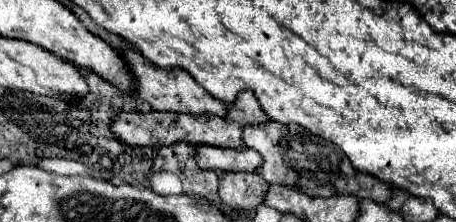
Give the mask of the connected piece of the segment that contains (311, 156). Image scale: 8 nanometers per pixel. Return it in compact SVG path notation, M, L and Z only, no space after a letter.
M267 121L267 125L247 125L247 129L243 129L243 141L247 147L261 153L263 165L257 169L257 173L267 183L301 187L301 191L307 191L307 195L311 197L355 195L359 199L373 199L377 203L385 203L391 197L391 185L367 173L359 173L357 169L353 169L351 161L347 161L347 155L337 145L313 137L297 125L291 127L275 121Z

